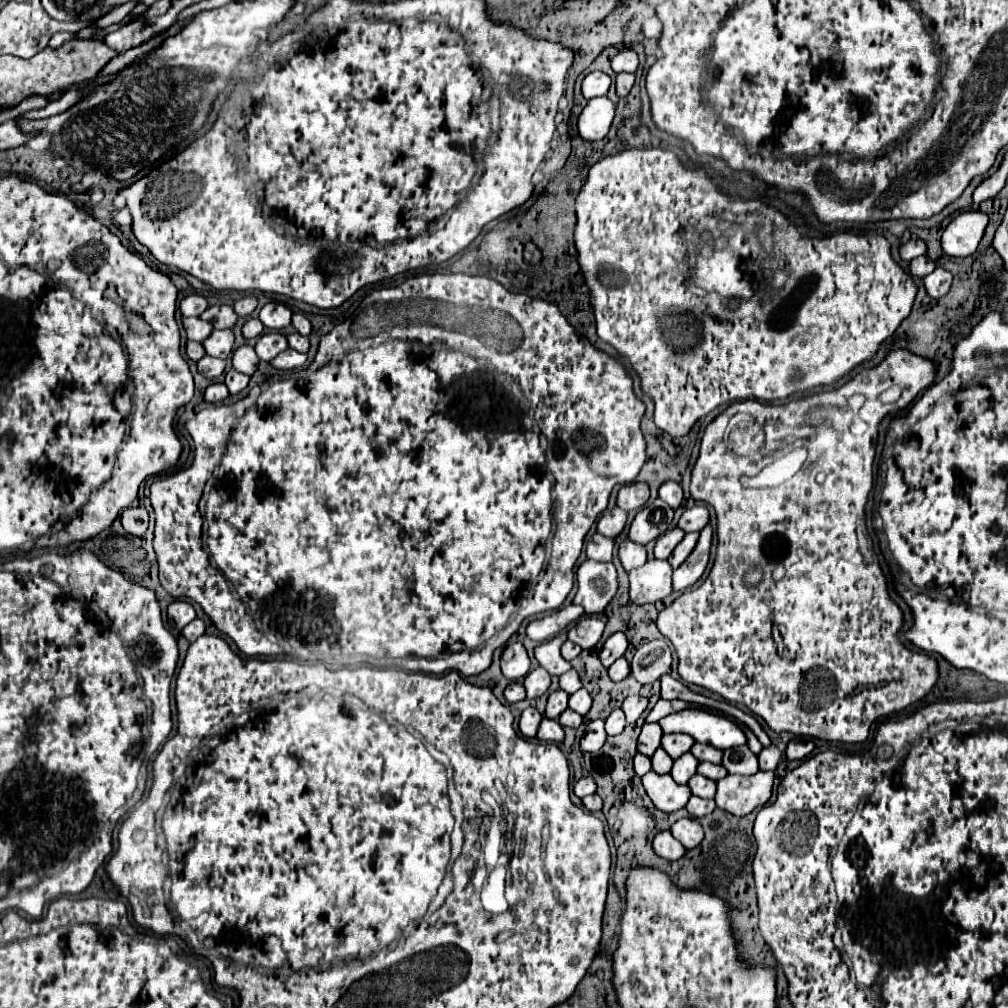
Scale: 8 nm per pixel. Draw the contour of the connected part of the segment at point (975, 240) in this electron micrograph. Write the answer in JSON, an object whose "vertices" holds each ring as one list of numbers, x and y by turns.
{"vertices":[[979,210,961,212,955,220,951,220,951,224,945,228,941,236,943,252,949,256,961,256,961,258,971,256,983,238,987,222,989,218,985,212,979,212]]}

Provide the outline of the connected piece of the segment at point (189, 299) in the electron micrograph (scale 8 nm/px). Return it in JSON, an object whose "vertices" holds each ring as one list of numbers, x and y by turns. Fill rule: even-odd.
{"vertices":[[189,294,189,296,185,296,181,300,179,310,181,310,183,316,201,316,207,310,207,306,209,304,207,304,205,296,201,296,201,294]]}

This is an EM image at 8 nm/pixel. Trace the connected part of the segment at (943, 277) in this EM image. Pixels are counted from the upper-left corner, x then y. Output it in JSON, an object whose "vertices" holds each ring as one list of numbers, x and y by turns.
{"vertices":[[937,268,933,274,925,276,923,282,925,282,927,294,931,298,941,298,941,296,945,296,949,292,951,282,953,282,953,274,949,270,945,270,945,268]]}

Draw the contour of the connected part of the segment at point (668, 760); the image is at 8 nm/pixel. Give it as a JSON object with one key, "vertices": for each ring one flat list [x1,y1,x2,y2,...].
{"vertices":[[657,748,657,752,653,754,653,770,657,774,667,774,671,772,671,766,673,766,673,758,663,750,663,748]]}

